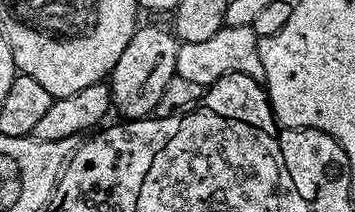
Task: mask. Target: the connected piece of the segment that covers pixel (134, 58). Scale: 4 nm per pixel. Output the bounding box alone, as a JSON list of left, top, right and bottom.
[109,24,180,121]

